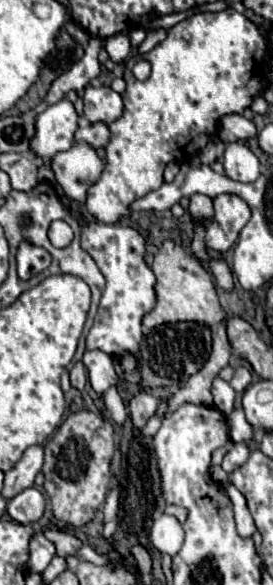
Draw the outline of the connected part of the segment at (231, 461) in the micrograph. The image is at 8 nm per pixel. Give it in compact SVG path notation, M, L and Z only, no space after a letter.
M235 442L233 448L225 454L221 466L223 466L225 472L233 472L235 468L239 468L239 466L243 466L247 462L247 456L249 456L249 448L243 442L239 442L239 444Z

